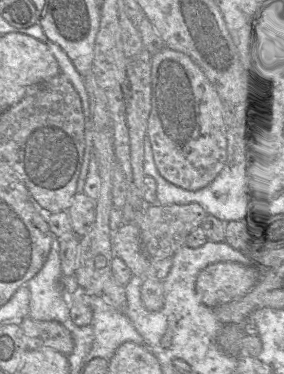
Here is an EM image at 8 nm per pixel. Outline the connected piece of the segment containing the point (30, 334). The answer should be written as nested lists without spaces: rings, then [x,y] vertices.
[[[27,316],[20,326],[28,350],[52,348],[68,356],[74,349],[70,331],[57,321],[38,321]]]

